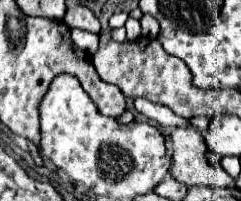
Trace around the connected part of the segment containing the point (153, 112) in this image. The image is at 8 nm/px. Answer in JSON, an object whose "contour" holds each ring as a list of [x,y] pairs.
{"contour":[[[135,98],[135,110],[141,112],[143,116],[147,116],[157,126],[163,126],[163,128],[175,128],[175,126],[185,126],[187,124],[185,118],[177,118],[167,106],[153,104],[147,98]]]}

